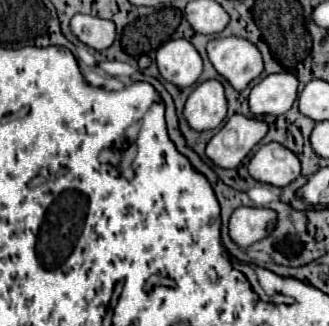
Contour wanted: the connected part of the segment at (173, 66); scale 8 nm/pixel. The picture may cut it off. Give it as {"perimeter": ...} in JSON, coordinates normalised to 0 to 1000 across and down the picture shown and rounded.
{"perimeter":[[[526,120],[489,138],[471,187],[495,242],[532,267],[574,267],[599,255],[617,224],[617,187],[568,120]]]}

